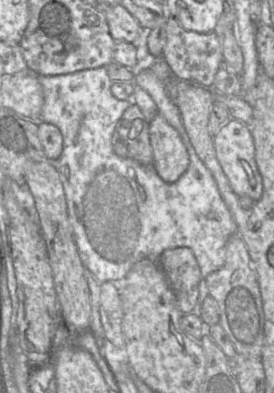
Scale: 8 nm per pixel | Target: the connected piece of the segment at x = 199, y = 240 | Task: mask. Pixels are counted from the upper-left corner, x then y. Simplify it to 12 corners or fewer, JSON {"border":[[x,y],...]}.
{"border":[[106,67],[39,76],[85,268],[100,283],[188,247],[203,279],[237,224],[152,68],[174,183],[115,154],[132,104]]}

